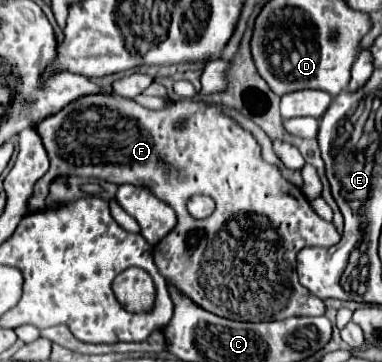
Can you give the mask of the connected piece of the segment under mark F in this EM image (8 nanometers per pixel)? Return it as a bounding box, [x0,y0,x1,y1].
[30,96,340,322]

